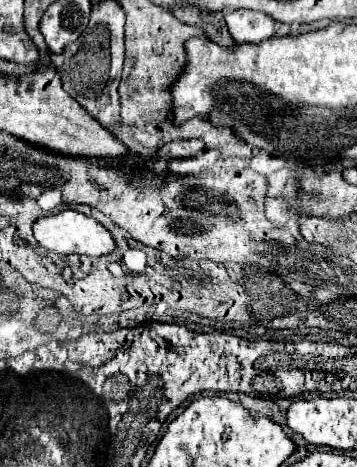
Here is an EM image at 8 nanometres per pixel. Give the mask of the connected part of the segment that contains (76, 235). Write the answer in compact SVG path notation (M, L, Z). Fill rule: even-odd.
M62 210L58 214L50 214L44 218L38 218L32 226L34 230L34 238L48 250L60 252L60 254L86 254L86 256L102 256L102 254L110 254L114 250L114 240L110 236L110 232L96 222L90 216L84 216L76 210Z

